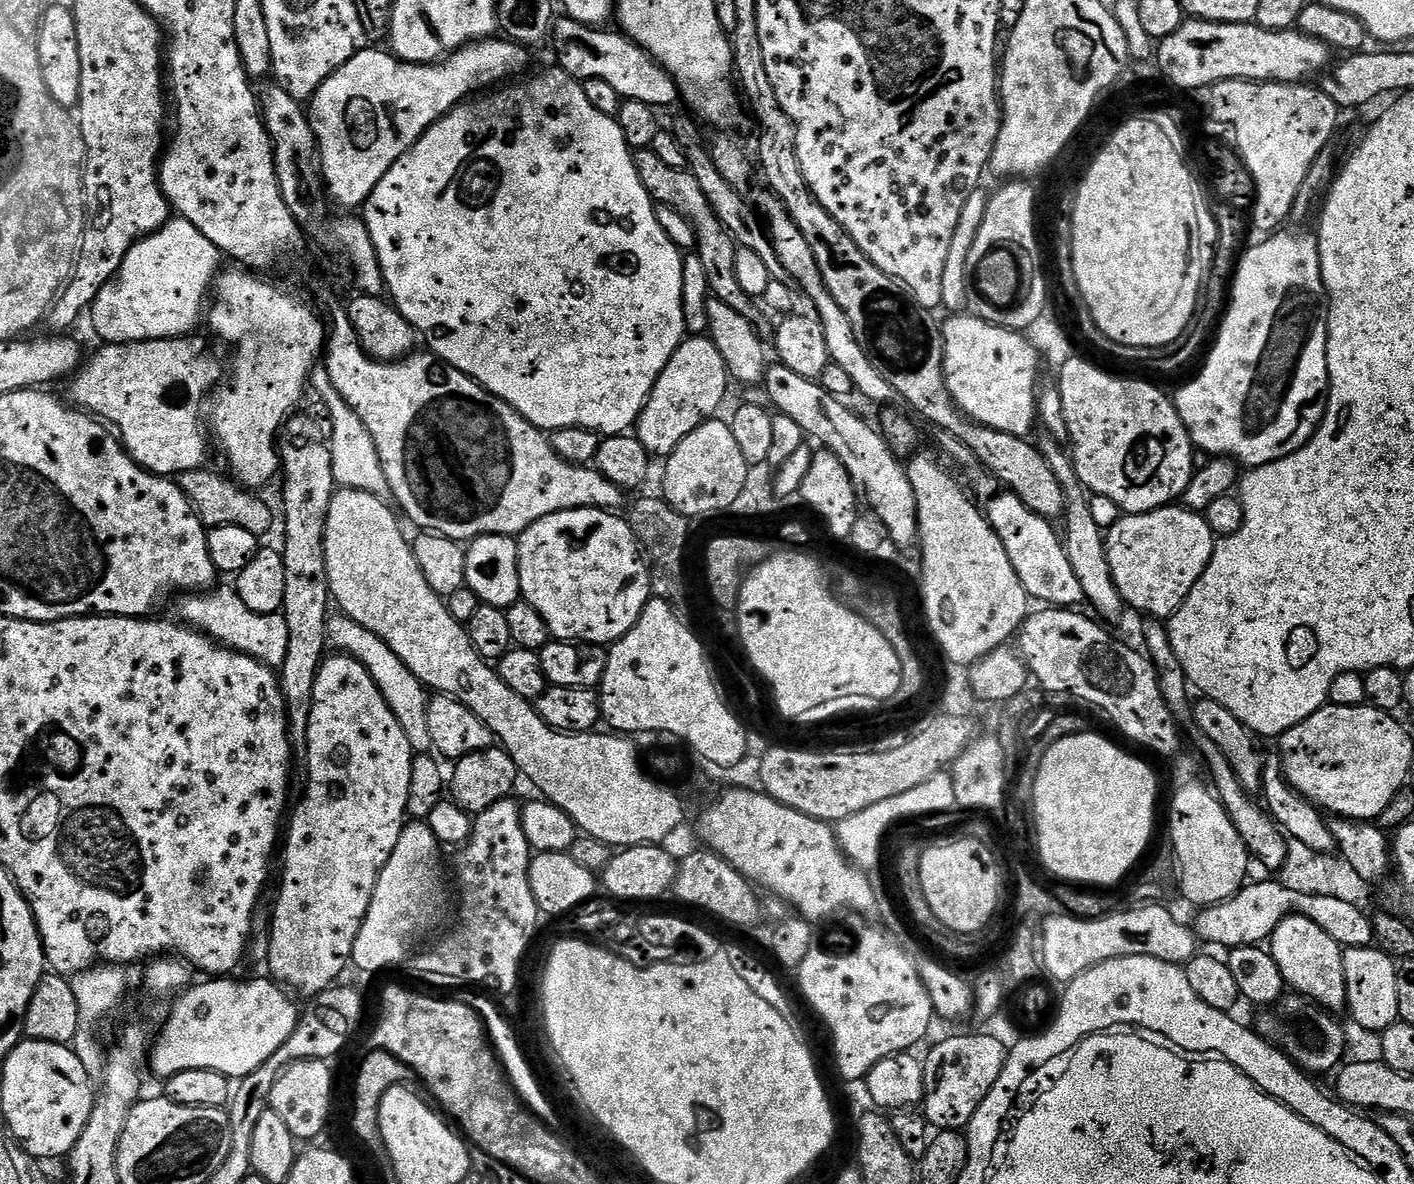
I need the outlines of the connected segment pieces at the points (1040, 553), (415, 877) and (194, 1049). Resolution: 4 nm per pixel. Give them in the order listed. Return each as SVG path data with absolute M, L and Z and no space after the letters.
M935 429L934 435L940 443L940 448L961 468L968 472L972 479L971 491L977 501L983 502L982 511L988 517L994 534L1006 546L1006 558L1010 558L1010 566L1014 566L1014 574L1018 574L1018 582L1028 592L1033 601L1041 600L1039 603L1053 608L1075 609L1085 603L1082 582L1078 582L1078 574L1074 574L1074 566L1070 566L1070 558L1064 549L1064 541L1059 531L1055 532L1053 521L1047 520L1044 516L1034 514L1022 498L1018 498L1012 492L1002 490L1002 485L966 446L966 442L958 442L950 430Z
M427 822L405 823L398 838L398 846L394 846L394 854L390 854L374 886L370 910L358 930L358 938L354 938L351 963L354 968L356 964L358 971L380 972L383 968L388 968L391 964L400 964L407 958L408 951L412 948L412 939L416 936L416 920L424 924L431 918L432 912L440 908L440 850L442 844L436 840Z
M208 978L203 982L205 984L199 984L199 982L193 983L187 990L179 993L171 1001L172 1009L168 1012L168 1021L164 1024L164 1029L160 1032L160 1037L155 1037L154 1043L150 1048L150 1066L152 1062L152 1068L157 1072L161 1078L167 1078L178 1074L182 1070L218 1070L218 1074L227 1076L229 1078L243 1078L249 1076L254 1070L258 1070L258 1066L262 1066L262 1062L266 1062L271 1058L279 1048L290 1038L290 1034L294 1034L294 1026L300 1020L301 1009L296 1008L296 1004L291 1000L289 993L285 991L283 987L277 981L271 978L265 978L265 980L252 980L247 984L244 980L232 980L236 978Z

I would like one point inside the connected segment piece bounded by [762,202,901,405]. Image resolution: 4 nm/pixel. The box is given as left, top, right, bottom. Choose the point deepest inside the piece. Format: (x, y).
(844, 350)

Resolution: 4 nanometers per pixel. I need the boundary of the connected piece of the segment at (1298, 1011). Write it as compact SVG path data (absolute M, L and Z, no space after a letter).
M1288 994L1271 1006L1254 1023L1254 1030L1268 1044L1273 1044L1309 1074L1328 1072L1341 1067L1345 1059L1344 1051L1348 1048L1348 1040L1344 1037L1344 1028L1333 1013L1323 1009L1319 1004L1304 999L1299 994Z

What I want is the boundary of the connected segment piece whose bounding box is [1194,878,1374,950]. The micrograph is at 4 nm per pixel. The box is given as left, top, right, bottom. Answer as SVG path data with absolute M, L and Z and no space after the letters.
M1276 878L1252 883L1245 883L1240 891L1221 904L1209 904L1199 909L1200 917L1194 923L1194 931L1203 943L1205 940L1208 944L1217 944L1224 950L1260 946L1271 941L1274 930L1278 930L1280 923L1291 916L1318 922L1318 926L1322 926L1322 930L1326 930L1326 934L1330 934L1330 938L1334 938L1334 942L1338 942L1343 949L1366 948L1373 943L1373 917L1369 914L1367 916L1359 904L1342 902L1339 898L1300 894L1288 889Z

